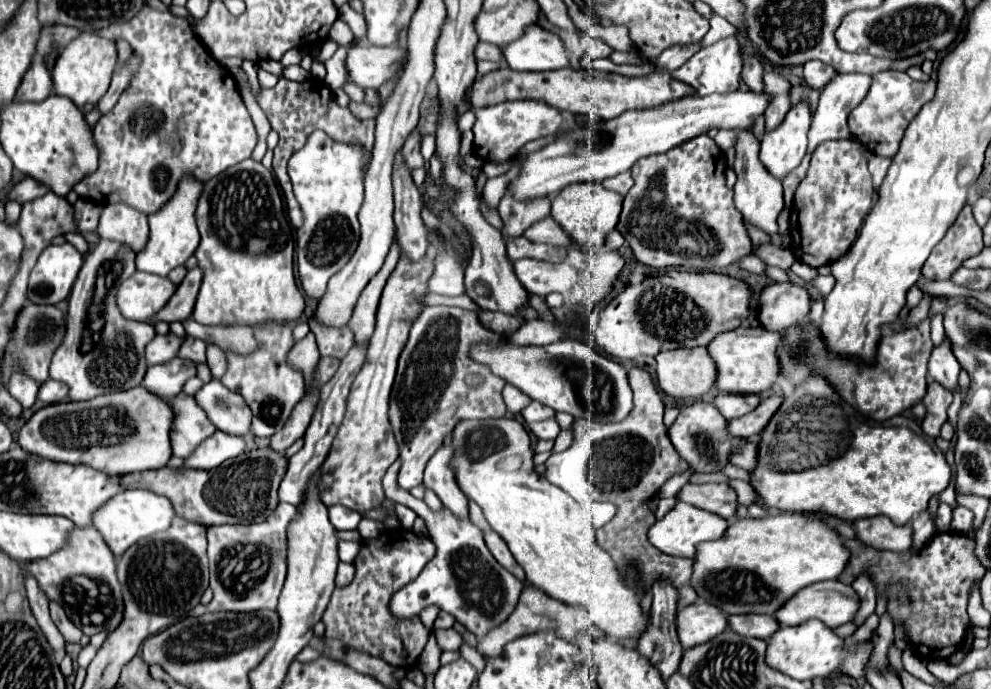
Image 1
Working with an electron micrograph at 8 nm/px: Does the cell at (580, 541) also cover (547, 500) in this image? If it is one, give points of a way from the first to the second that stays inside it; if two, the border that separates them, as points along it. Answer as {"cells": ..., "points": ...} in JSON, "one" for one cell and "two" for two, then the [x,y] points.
{"cells":"one","points":[[558,523]]}

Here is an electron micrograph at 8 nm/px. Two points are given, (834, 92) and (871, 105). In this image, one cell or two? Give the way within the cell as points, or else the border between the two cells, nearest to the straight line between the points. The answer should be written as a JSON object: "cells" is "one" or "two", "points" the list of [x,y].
{"cells":"two","points":[[853,137],[847,119],[850,112],[866,98],[873,84],[873,75]]}

